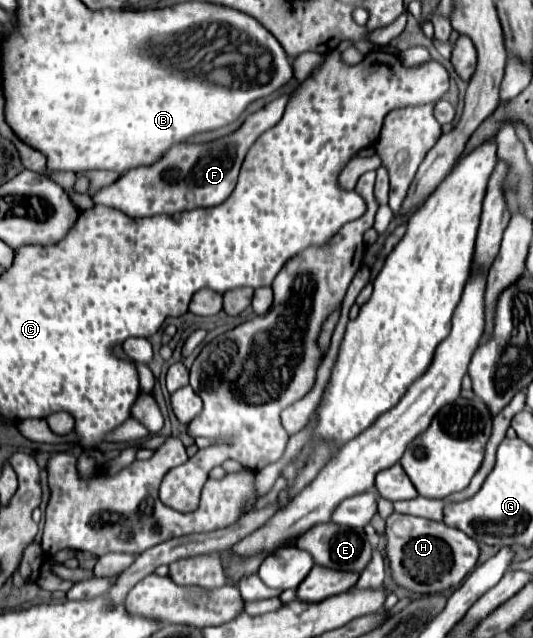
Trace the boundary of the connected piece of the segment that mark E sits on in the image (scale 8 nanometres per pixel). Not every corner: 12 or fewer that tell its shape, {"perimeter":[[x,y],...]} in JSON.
{"perimeter":[[308,529],[296,547],[316,565],[362,573],[372,559],[364,529]]}

